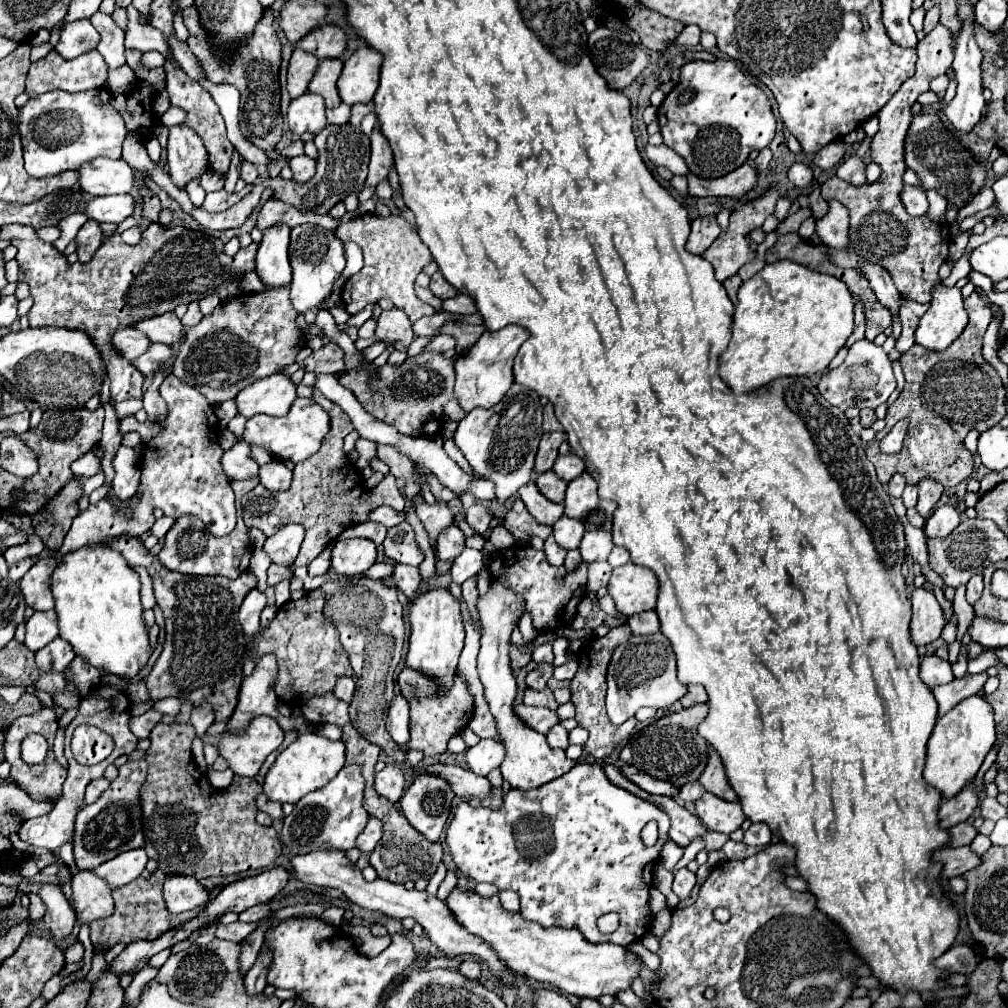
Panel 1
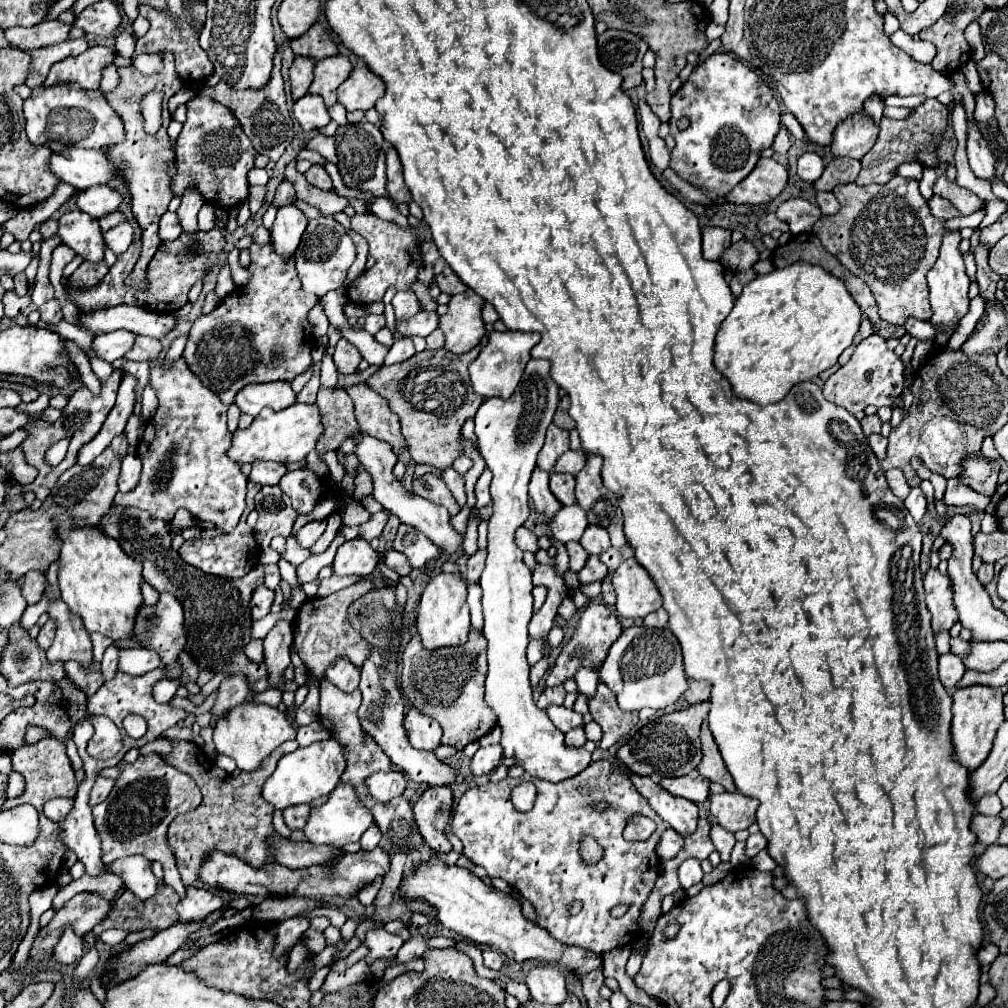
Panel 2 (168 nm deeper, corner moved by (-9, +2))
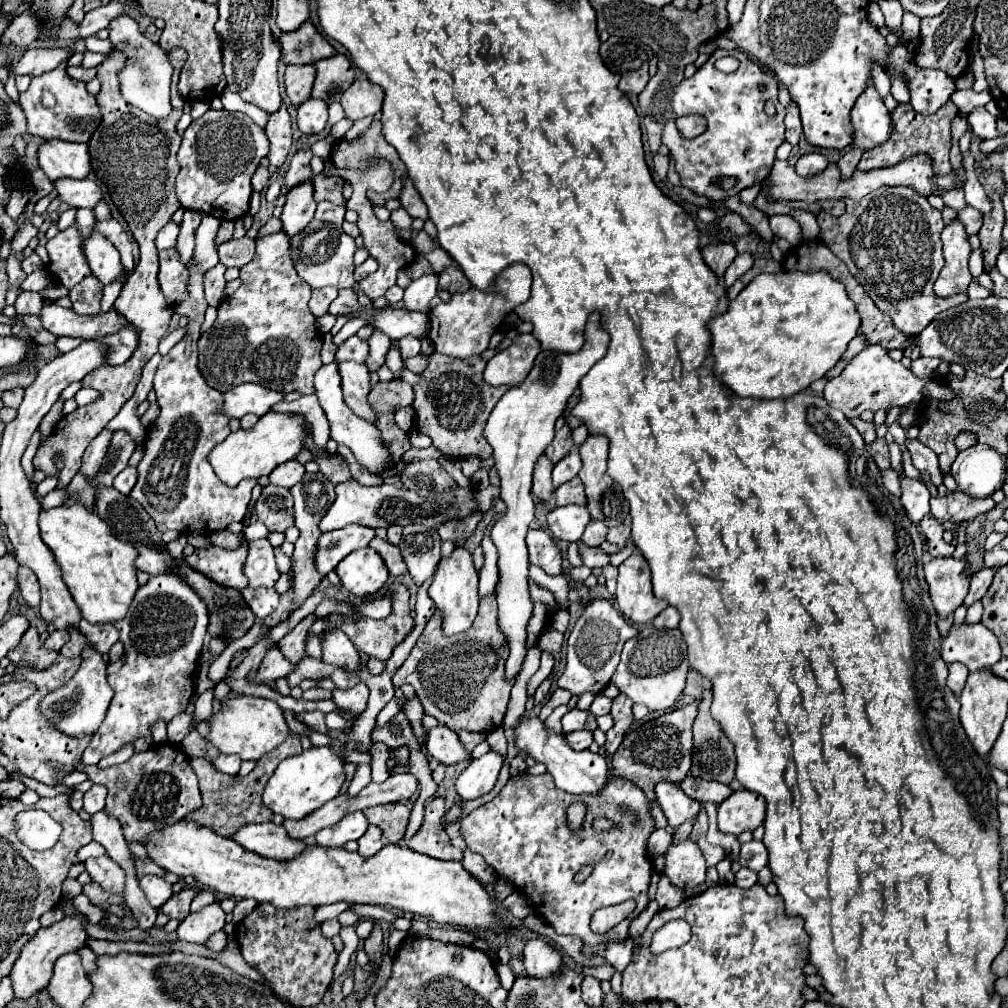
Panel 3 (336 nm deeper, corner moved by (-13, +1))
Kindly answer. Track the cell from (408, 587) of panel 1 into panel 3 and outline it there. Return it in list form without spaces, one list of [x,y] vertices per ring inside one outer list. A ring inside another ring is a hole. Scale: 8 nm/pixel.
[[[376,537],[376,539],[370,543],[370,547],[380,553],[380,557],[384,559],[384,563],[386,563],[390,575],[404,575],[404,573],[408,573],[408,569],[406,569],[406,565],[404,565],[404,559],[402,559],[402,555],[400,555],[400,549],[398,549],[396,545],[392,545],[392,543],[388,543],[388,541]]]

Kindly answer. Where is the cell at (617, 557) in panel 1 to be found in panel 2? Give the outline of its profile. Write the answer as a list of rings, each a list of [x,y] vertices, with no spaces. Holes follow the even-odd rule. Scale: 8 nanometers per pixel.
[[[610,524],[610,526],[608,526],[608,532],[610,532],[610,542],[612,542],[612,546],[622,548],[622,546],[626,544],[626,536],[624,536],[620,524]]]

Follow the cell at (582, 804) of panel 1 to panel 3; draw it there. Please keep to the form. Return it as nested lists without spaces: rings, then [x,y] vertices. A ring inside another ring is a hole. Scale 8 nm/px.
[[[520,773],[516,777],[510,777],[508,783],[502,787],[502,791],[488,803],[484,803],[482,807],[478,807],[476,811],[472,811],[464,821],[462,821],[462,837],[468,845],[470,851],[480,853],[484,857],[484,861],[496,871],[498,877],[514,883],[514,887],[524,893],[526,897],[532,899],[534,911],[538,915],[544,917],[544,921],[558,933],[558,935],[576,935],[584,941],[584,945],[594,947],[594,945],[602,945],[602,943],[620,943],[628,939],[628,927],[630,923],[648,907],[648,885],[650,885],[650,877],[652,877],[652,861],[648,857],[646,851],[646,841],[652,835],[652,831],[656,829],[654,819],[650,819],[648,829],[640,829],[640,823],[636,825],[630,813],[620,813],[614,805],[608,805],[608,801],[624,801],[628,805],[628,809],[632,813],[640,817],[652,817],[650,809],[652,803],[646,797],[646,793],[642,789],[638,789],[632,781],[624,779],[624,777],[616,777],[610,775],[610,781],[606,783],[606,787],[596,793],[596,795],[570,795],[566,791],[556,789],[552,775],[544,773],[544,775],[528,775],[528,773]],[[572,801],[582,801],[588,805],[588,813],[584,819],[584,829],[582,835],[572,835],[572,831],[566,825],[566,809]],[[598,817],[606,817],[610,819],[614,825],[610,827],[610,831],[596,831],[592,827],[592,821]],[[612,851],[610,859],[604,859],[604,853]],[[594,861],[594,871],[592,875],[584,881],[584,883],[574,883],[574,875],[578,873],[578,869],[588,863]],[[626,899],[634,899],[638,905],[634,909],[634,913],[630,917],[626,917],[622,923],[618,923],[616,927],[612,927],[608,933],[598,935],[594,931],[590,931],[590,917],[596,909],[608,907],[608,905],[616,905],[622,903]]]

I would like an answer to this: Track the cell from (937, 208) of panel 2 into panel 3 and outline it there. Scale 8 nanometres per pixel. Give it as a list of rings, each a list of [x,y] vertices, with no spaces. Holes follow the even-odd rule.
[[[964,207],[956,213],[956,219],[966,227],[966,233],[972,235],[972,233],[978,233],[980,227],[982,227],[982,213],[972,209],[972,207]]]

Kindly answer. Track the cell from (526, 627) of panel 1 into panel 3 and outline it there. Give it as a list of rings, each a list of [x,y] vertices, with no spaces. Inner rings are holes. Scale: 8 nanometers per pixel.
[[[530,529],[526,543],[528,543],[528,551],[530,551],[530,563],[542,567],[548,575],[560,575],[562,553],[556,547],[556,543],[548,531]]]

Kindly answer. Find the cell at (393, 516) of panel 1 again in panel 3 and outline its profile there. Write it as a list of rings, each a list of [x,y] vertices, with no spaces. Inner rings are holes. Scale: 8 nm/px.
[[[346,525],[332,533],[322,533],[318,541],[318,553],[316,553],[316,569],[322,575],[326,575],[348,553],[368,547],[374,537],[376,537],[376,529],[364,525]]]

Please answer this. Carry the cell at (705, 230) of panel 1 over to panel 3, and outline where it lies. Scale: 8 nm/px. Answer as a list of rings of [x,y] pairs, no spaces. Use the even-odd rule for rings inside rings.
[[[710,241],[702,247],[702,257],[706,261],[706,265],[718,273],[718,277],[722,279],[724,271],[728,269],[728,265],[734,261],[736,257],[736,247],[732,243],[716,243],[716,241]]]

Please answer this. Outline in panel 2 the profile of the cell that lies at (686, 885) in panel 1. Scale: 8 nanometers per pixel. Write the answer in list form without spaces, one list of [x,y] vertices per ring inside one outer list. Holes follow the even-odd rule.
[[[688,858],[678,866],[678,878],[680,878],[680,886],[684,890],[688,890],[690,886],[698,884],[702,880],[702,868],[700,868],[700,860],[696,858]]]

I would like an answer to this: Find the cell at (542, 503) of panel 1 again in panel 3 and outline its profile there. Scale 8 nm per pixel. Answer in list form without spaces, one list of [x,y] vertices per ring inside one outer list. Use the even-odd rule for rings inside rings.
[[[542,455],[540,463],[536,463],[534,469],[534,485],[532,485],[532,493],[536,499],[540,501],[548,501],[554,493],[554,485],[552,485],[552,463]]]

